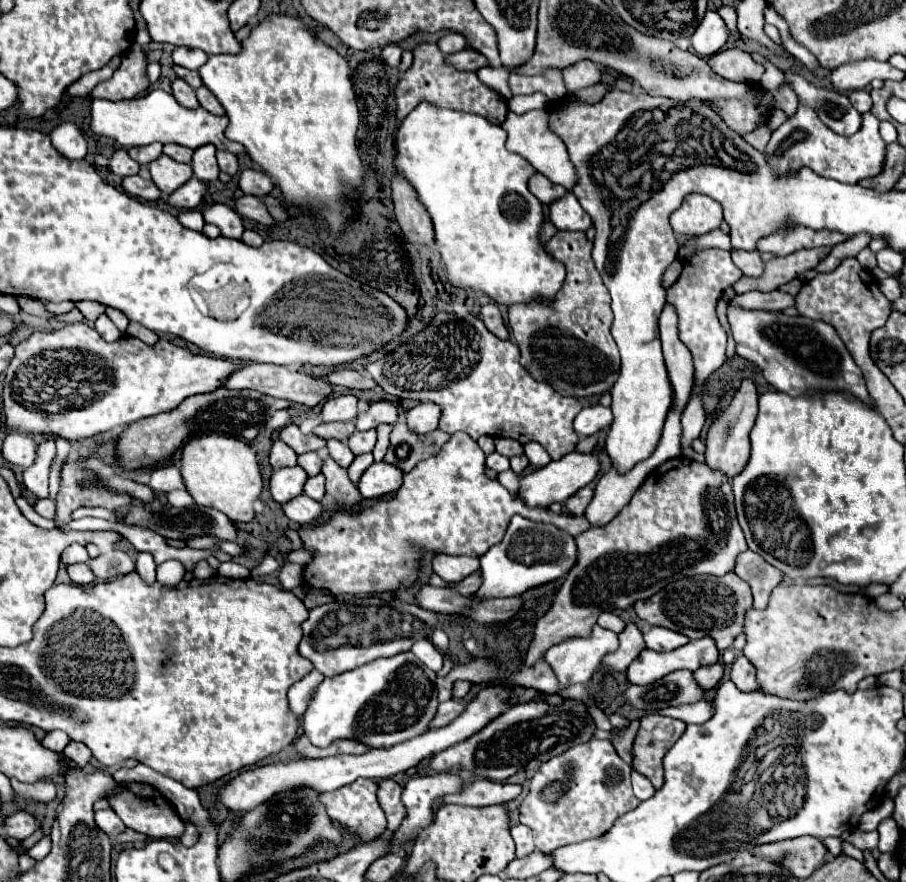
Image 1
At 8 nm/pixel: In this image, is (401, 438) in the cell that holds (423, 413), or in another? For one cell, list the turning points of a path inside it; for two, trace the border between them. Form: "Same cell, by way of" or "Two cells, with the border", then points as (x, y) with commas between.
Two cells, with the border (407, 412), (406, 422), (408, 428), (410, 429), (410, 432), (419, 435), (426, 435), (427, 433), (435, 431), (435, 429), (438, 428)

